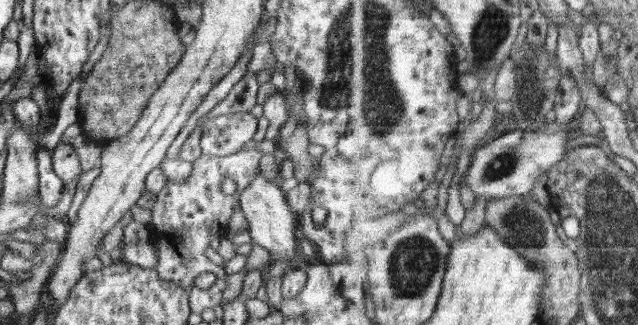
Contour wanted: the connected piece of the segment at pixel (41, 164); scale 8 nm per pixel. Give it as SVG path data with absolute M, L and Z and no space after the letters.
M39 147L39 151L36 152L36 159L38 162L38 174L39 174L39 191L43 204L50 208L58 203L62 190L63 181L52 167L51 154L53 151L45 150L45 147Z

